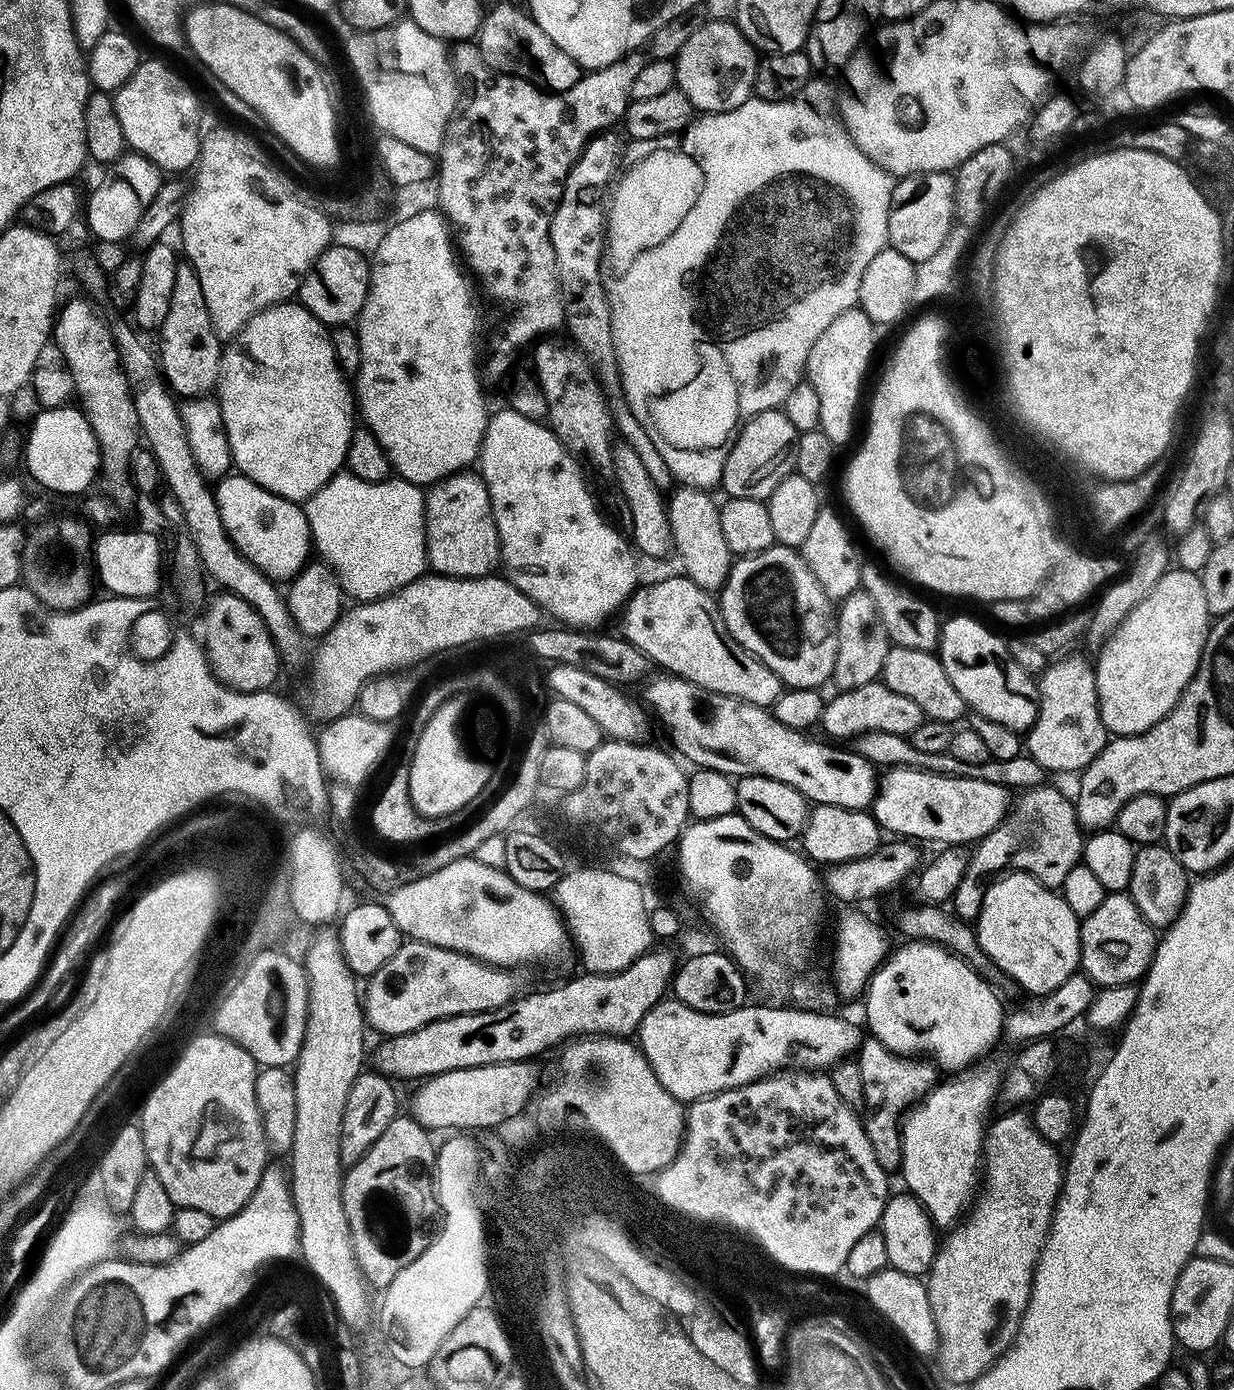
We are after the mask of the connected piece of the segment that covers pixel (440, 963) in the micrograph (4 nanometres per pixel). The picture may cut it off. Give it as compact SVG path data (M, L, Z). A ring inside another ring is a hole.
M408 940L401 943L390 962L367 977L368 989L362 992L362 1013L371 1031L373 1028L385 1032L383 1035L388 1038L403 1036L447 1016L501 1008L517 995L512 975L511 971L485 964L464 952Z

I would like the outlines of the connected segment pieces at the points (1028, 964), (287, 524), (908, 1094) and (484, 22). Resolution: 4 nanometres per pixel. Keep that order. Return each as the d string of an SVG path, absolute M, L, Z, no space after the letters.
M1012 870L1007 874L1001 875L999 878L993 879L989 884L992 885L990 885L989 888L987 885L987 887L983 889L980 898L980 913L976 915L974 921L974 931L977 941L982 951L984 951L987 956L987 959L991 961L995 967L1003 970L1005 976L1008 977L1013 985L1021 984L1021 986L1028 991L1028 994L1032 996L1045 996L1047 992L1058 990L1058 986L1062 986L1066 982L1066 978L1070 978L1077 971L1080 964L1080 920L1074 910L1067 905L1059 891L1042 886L1042 882L1035 880L1029 872L1017 872Z
M228 474L217 484L220 484L214 488L217 508L234 547L272 581L295 580L309 563L308 555L314 552L312 531L303 507L295 500L287 500L258 486L243 474Z
M871 1038L861 1039L858 1055L854 1061L858 1070L861 1071L864 1095L862 1119L866 1134L870 1138L870 1146L874 1150L874 1158L878 1158L885 1172L895 1173L900 1167L902 1158L902 1138L900 1137L902 1121L913 1102L929 1087L928 1076L935 1074L937 1065L924 1058L894 1054L886 1050L882 1042Z
M496 4L489 12L487 9L480 21L478 47L484 61L497 74L521 76L522 79L528 80L549 92L565 92L570 90L570 86L574 86L582 75L580 64L574 62L574 58L570 58L570 54L566 54L566 50L562 50L562 46L558 46L554 42L554 38L550 38L550 34L546 34L546 30L542 30L542 26L538 26L538 22L533 20L521 5L519 8L516 4Z

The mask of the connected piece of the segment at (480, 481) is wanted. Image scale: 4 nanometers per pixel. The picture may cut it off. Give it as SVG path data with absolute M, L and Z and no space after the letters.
M465 470L463 472L455 472L453 476L448 476L445 480L439 480L437 484L431 485L427 489L424 497L424 554L426 557L426 564L433 573L441 576L457 576L463 580L476 580L480 576L491 576L501 567L502 561L500 558L500 535L496 529L494 522L494 510L490 502L490 494L488 487L484 481L484 477L476 470Z

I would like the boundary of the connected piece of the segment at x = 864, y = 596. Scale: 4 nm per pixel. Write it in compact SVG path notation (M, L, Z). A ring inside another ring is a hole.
M863 590L850 594L841 601L834 616L836 637L838 638L838 654L834 654L834 670L831 683L841 692L858 690L858 686L866 686L870 682L880 680L886 654L894 645L886 634L886 625L882 622L882 614L878 614L878 606L874 598Z

